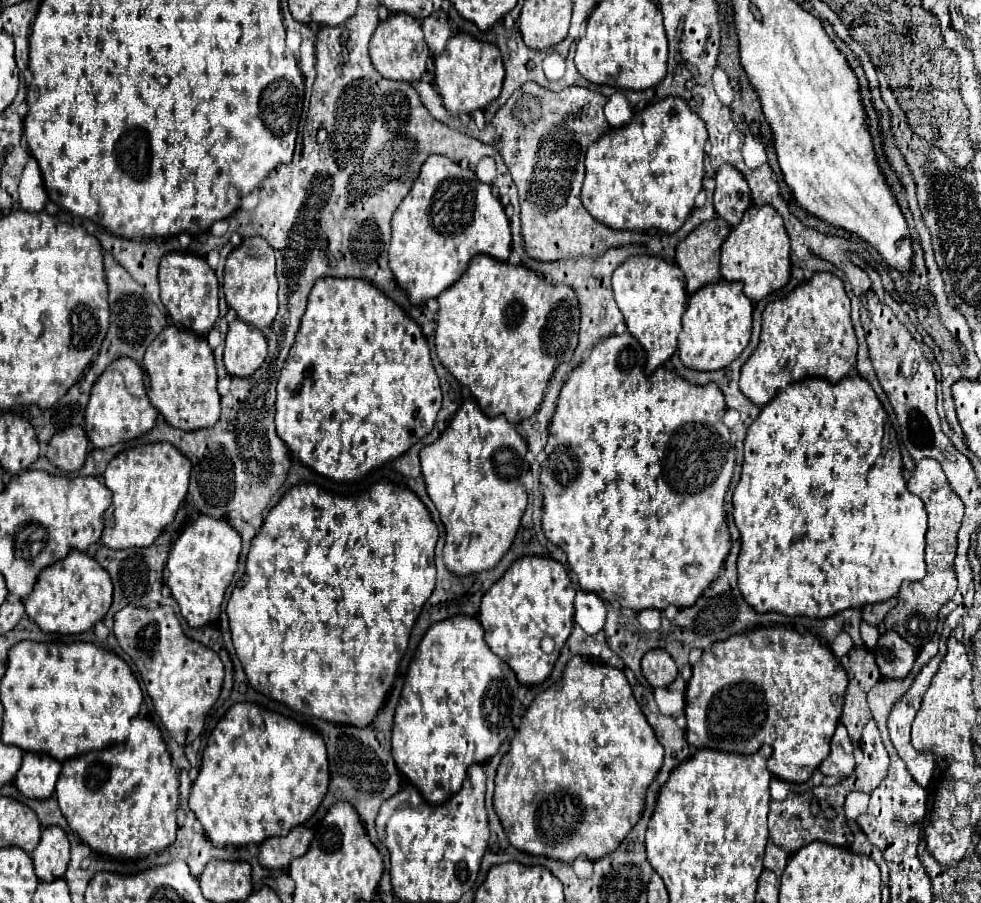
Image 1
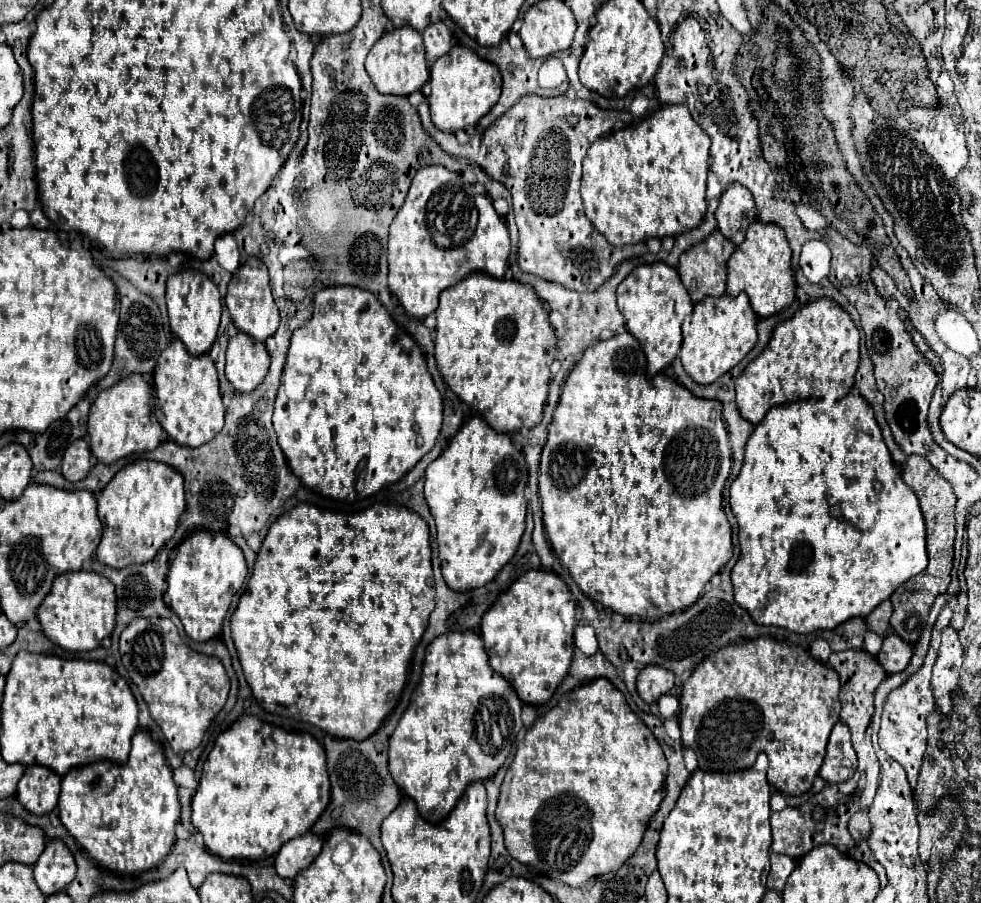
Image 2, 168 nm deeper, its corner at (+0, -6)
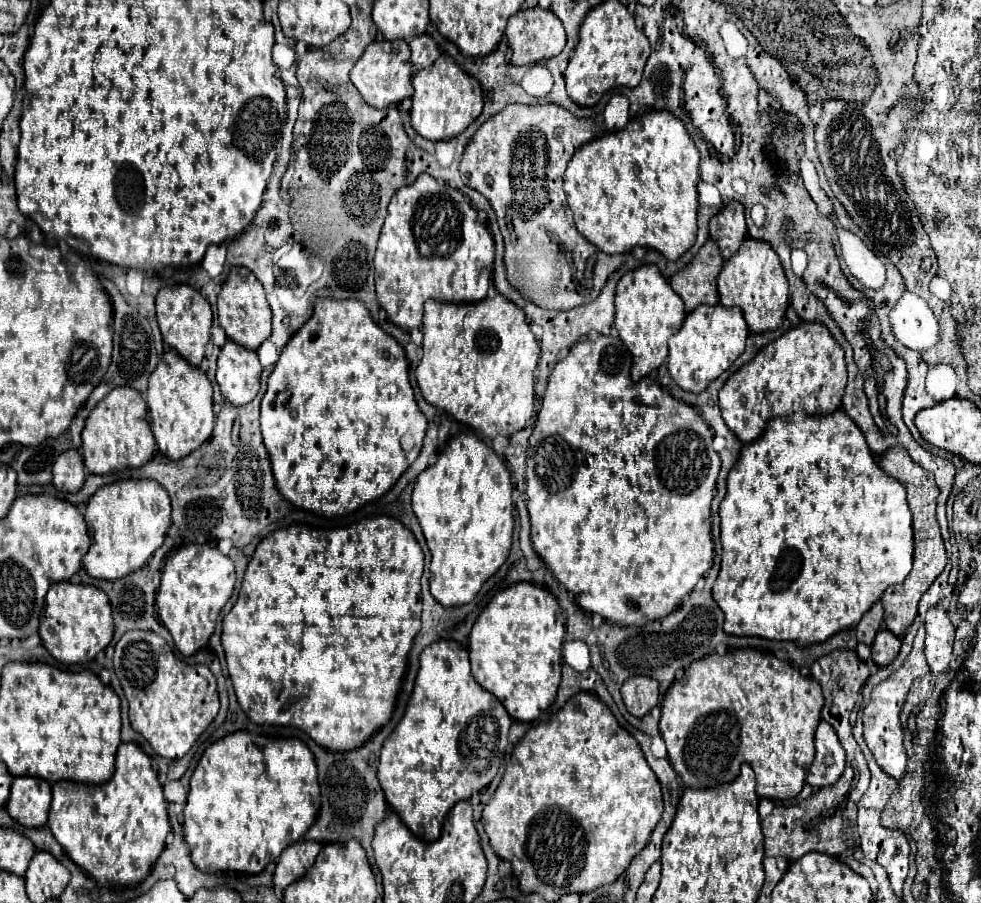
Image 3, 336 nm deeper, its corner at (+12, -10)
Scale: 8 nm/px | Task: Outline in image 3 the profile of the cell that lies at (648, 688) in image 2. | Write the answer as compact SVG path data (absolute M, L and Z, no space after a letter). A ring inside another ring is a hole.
M639 675L635 679L627 679L621 687L621 695L627 711L633 717L647 715L657 705L657 689L659 683L655 683L655 679L649 677Z

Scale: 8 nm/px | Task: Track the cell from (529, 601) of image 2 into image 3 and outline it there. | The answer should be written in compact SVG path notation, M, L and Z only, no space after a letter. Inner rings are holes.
M515 583L499 591L475 621L469 635L473 677L501 701L511 719L531 723L553 705L561 683L563 633L565 615L557 599L533 583Z

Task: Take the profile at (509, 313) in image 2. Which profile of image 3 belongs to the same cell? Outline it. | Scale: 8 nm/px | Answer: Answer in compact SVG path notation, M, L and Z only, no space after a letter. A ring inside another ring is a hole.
M493 295L493 297L487 297L479 303L441 303L441 301L427 301L425 303L425 315L423 315L423 357L419 361L419 367L415 371L415 377L417 377L417 383L419 383L419 389L425 397L425 401L433 407L439 407L443 411L447 411L449 415L453 415L459 423L465 423L469 425L473 431L477 431L479 435L487 437L487 439L495 439L497 435L501 437L511 437L513 433L521 431L529 417L533 415L533 409L535 409L535 391L533 391L533 379L535 379L535 367L537 367L537 361L539 361L539 345L535 341L535 335L531 333L529 329L529 323L523 315L523 311L519 307L515 307L511 301L507 301L503 295Z

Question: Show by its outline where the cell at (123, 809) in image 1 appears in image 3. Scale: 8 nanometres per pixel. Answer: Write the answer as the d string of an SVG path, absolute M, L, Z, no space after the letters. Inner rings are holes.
M121 743L117 751L117 767L113 777L101 785L83 785L73 781L53 783L53 801L49 809L49 829L69 857L99 885L137 885L141 883L165 847L165 837L171 831L167 817L167 801L151 759L135 745Z

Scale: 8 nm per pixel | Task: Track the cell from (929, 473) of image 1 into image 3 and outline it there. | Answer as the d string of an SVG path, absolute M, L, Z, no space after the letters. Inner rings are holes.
M891 447L887 449L881 457L879 457L879 465L885 473L889 473L891 477L899 479L907 491L907 503L909 509L913 513L913 533L915 533L915 549L913 549L913 569L907 575L907 579L899 585L891 585L885 589L881 603L885 607L885 623L887 629L891 633L895 633L897 637L903 637L905 629L913 623L915 615L917 615L917 603L921 599L921 595L933 585L933 581L937 579L937 575L945 569L947 565L947 553L943 547L943 539L939 533L939 523L937 523L937 515L935 515L935 507L937 507L937 495L939 489L935 485L935 479L931 479L931 473L923 467L919 467L905 451L905 447Z

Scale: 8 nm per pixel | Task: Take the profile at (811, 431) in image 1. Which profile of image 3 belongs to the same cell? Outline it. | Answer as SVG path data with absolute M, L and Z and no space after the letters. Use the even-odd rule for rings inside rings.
M843 409L831 413L831 415L797 415L797 417L775 417L771 423L767 423L767 431L753 443L747 443L739 455L739 463L735 463L735 467L731 469L731 475L727 477L727 495L723 497L721 501L721 507L719 507L719 515L721 515L721 543L723 543L723 561L721 561L721 571L719 571L719 577L713 585L713 599L717 601L717 605L721 607L723 615L725 615L725 625L723 629L729 633L729 635L737 635L737 637L763 637L763 639L771 639L771 641L793 641L795 645L799 647L805 647L805 645L811 645L811 643L823 643L827 641L831 635L843 631L843 629L851 629L859 623L859 619L863 617L863 613L881 599L883 591L889 587L889 585L895 585L895 583L903 583L905 577L909 575L911 567L913 567L913 527L911 527L911 511L909 511L909 505L905 501L905 487L901 481L897 481L895 477L883 473L883 469L877 465L871 449L867 447L865 439L863 439L863 433L859 431L859 427L855 427L855 423L851 423L851 419L847 419L847 415L843 415Z

